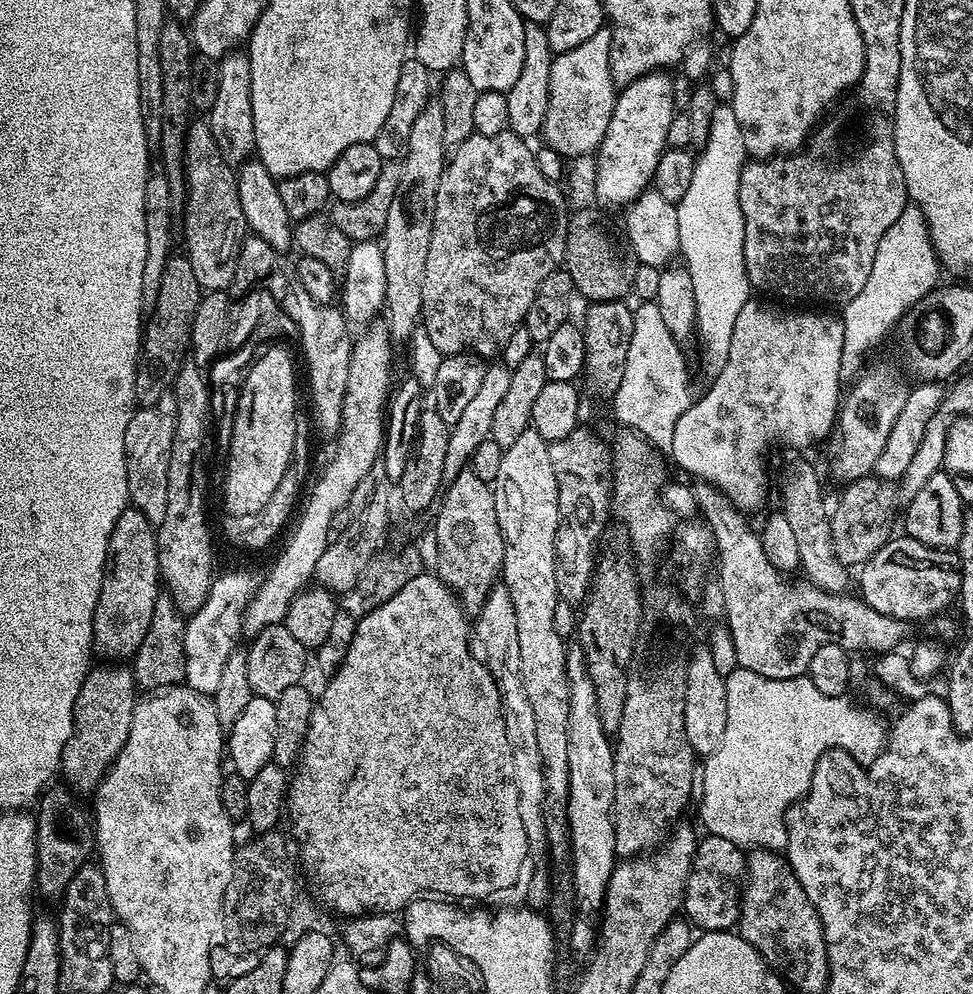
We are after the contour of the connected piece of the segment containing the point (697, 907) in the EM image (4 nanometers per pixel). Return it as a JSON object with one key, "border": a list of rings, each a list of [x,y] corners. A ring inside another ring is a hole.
{"border":[[[705,835],[697,843],[692,859],[692,869],[684,891],[683,915],[697,929],[708,934],[735,929],[740,923],[740,898],[745,876],[746,856],[741,848],[734,842],[726,842],[726,838]]]}

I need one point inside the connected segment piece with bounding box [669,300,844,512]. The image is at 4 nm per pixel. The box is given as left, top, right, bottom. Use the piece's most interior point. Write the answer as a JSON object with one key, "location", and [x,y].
{"location":[781,383]}

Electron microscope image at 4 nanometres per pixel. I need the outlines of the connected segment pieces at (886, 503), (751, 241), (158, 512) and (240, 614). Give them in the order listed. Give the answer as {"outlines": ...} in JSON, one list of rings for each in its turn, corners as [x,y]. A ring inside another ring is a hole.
{"outlines":[[[[869,474],[845,483],[842,489],[844,493],[840,501],[836,508],[834,504],[830,512],[834,554],[838,554],[845,566],[862,566],[874,554],[878,554],[888,540],[893,539],[892,523],[898,520],[898,488],[893,481],[881,480],[879,476]]],[[[856,92],[848,98],[849,100],[832,117],[829,115],[813,131],[803,148],[791,154],[749,163],[740,174],[740,209],[744,219],[744,265],[748,283],[755,291],[757,288],[760,292],[773,292],[774,295],[785,296],[788,300],[821,300],[824,304],[837,306],[849,304],[862,291],[862,286],[866,286],[866,278],[870,278],[874,254],[878,254],[878,242],[882,242],[882,234],[886,234],[886,230],[890,230],[890,226],[898,222],[902,210],[909,207],[906,178],[902,174],[902,166],[894,150],[894,122],[888,124],[888,112],[880,108],[880,100],[876,100],[876,96],[862,96]]],[[[172,394],[162,397],[154,406],[149,408],[140,406],[135,409],[130,418],[130,426],[126,430],[126,458],[128,459],[128,495],[130,497],[131,503],[135,507],[139,508],[144,513],[147,513],[148,517],[152,520],[160,520],[167,506],[167,470],[170,468],[170,458],[172,444],[175,442],[176,434],[176,399]]],[[[230,572],[222,576],[220,574],[213,579],[206,602],[185,623],[185,685],[188,688],[204,695],[216,694],[225,664],[235,652],[236,640],[242,634],[244,612],[256,596],[257,589],[257,580],[244,572]]]]}

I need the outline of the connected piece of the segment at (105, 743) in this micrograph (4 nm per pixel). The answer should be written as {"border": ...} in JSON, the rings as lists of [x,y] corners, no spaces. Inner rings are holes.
{"border":[[[105,664],[106,666],[102,666],[100,668],[93,667],[89,673],[87,678],[85,678],[82,686],[82,690],[80,691],[79,698],[75,702],[75,722],[72,726],[72,734],[71,738],[67,740],[66,746],[63,748],[63,758],[61,762],[61,775],[65,776],[65,778],[76,788],[80,790],[89,790],[89,792],[95,791],[96,788],[99,787],[100,782],[103,780],[105,773],[112,767],[112,763],[115,760],[118,753],[121,752],[122,746],[125,745],[126,740],[129,738],[130,732],[130,723],[133,721],[133,710],[138,703],[138,695],[136,696],[136,692],[138,693],[138,685],[136,683],[135,673],[131,667],[124,668],[122,664]]]}

